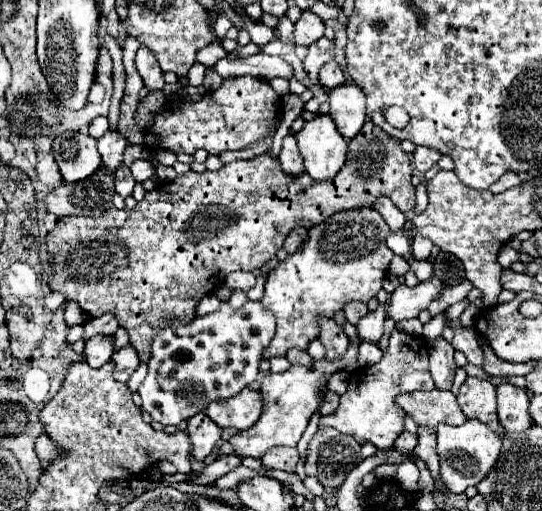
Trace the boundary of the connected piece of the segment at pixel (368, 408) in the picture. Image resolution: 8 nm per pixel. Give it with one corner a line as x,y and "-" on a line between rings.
394,330
382,360
368,368
358,368
358,372
352,374
348,390
340,396
338,410
330,416
322,416
320,426
332,426
342,434
350,434
360,444
366,440
376,448
390,448
404,430
406,418
406,412
394,402
396,396
415,390
434,390
434,382
428,372
428,348
424,344
428,342
422,336
410,336
402,330

